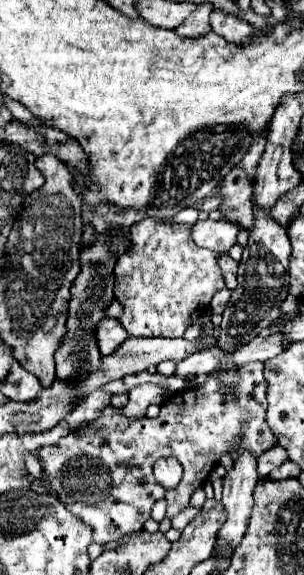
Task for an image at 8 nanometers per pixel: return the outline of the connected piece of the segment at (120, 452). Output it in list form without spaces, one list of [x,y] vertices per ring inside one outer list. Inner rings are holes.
[[[250,362],[250,364],[246,364],[246,366],[242,366],[242,368],[238,370],[238,374],[240,374],[242,380],[240,380],[240,384],[238,384],[238,388],[236,388],[236,398],[238,398],[236,402],[234,402],[232,396],[224,396],[224,394],[216,388],[216,382],[218,382],[218,378],[220,378],[220,372],[212,372],[212,374],[208,374],[208,382],[206,382],[202,388],[192,388],[192,390],[184,390],[184,392],[172,394],[172,396],[160,406],[160,414],[158,414],[156,418],[146,418],[146,416],[142,416],[142,418],[136,420],[136,418],[124,416],[118,408],[106,406],[106,408],[100,412],[100,416],[98,416],[94,422],[90,422],[88,426],[80,426],[80,428],[72,430],[72,434],[60,438],[60,442],[54,444],[54,446],[40,446],[40,450],[36,450],[36,454],[40,454],[38,458],[40,458],[40,464],[42,464],[42,480],[48,482],[50,492],[52,492],[54,496],[58,496],[60,502],[64,502],[64,506],[66,506],[78,520],[82,520],[84,524],[88,524],[88,526],[92,528],[92,540],[98,542],[98,544],[116,542],[116,540],[120,540],[120,538],[126,536],[126,534],[132,534],[132,532],[142,530],[144,522],[150,518],[152,504],[154,504],[156,500],[160,500],[160,498],[166,498],[166,500],[168,500],[168,516],[174,518],[184,506],[188,506],[190,496],[206,482],[206,478],[210,476],[210,472],[220,464],[222,454],[224,454],[224,452],[230,452],[230,454],[232,454],[232,442],[234,442],[236,434],[240,434],[240,430],[244,430],[244,446],[248,446],[256,456],[260,456],[264,450],[276,446],[276,438],[274,438],[272,432],[268,430],[268,422],[266,422],[266,382],[264,382],[264,374],[262,374],[262,372],[264,372],[264,364],[262,364],[262,362]],[[160,456],[162,456],[162,458],[164,458],[164,456],[174,456],[174,458],[178,458],[178,462],[182,464],[184,476],[182,476],[182,480],[180,480],[180,484],[178,484],[176,488],[164,488],[164,486],[160,486],[160,484],[154,480],[152,466],[154,466],[154,462],[156,462]]]

